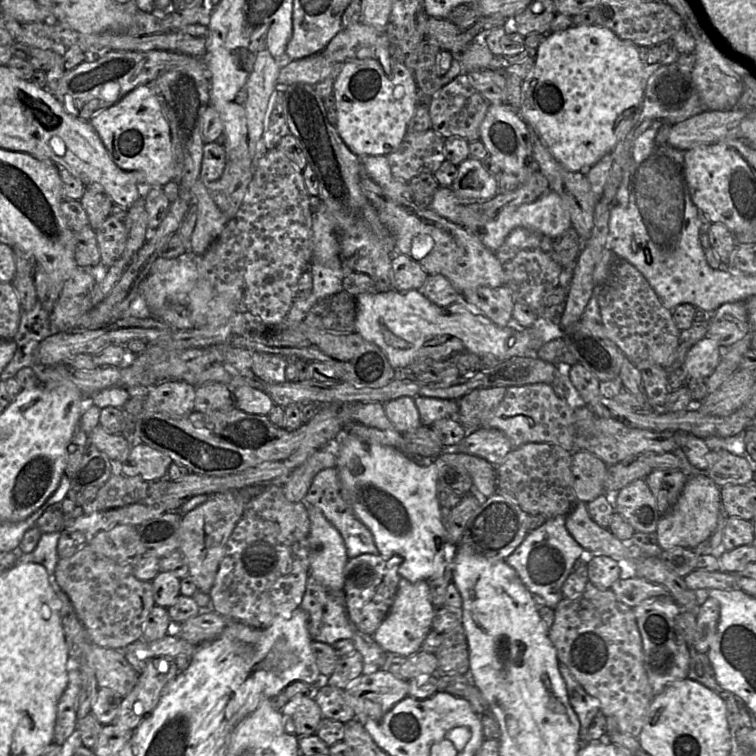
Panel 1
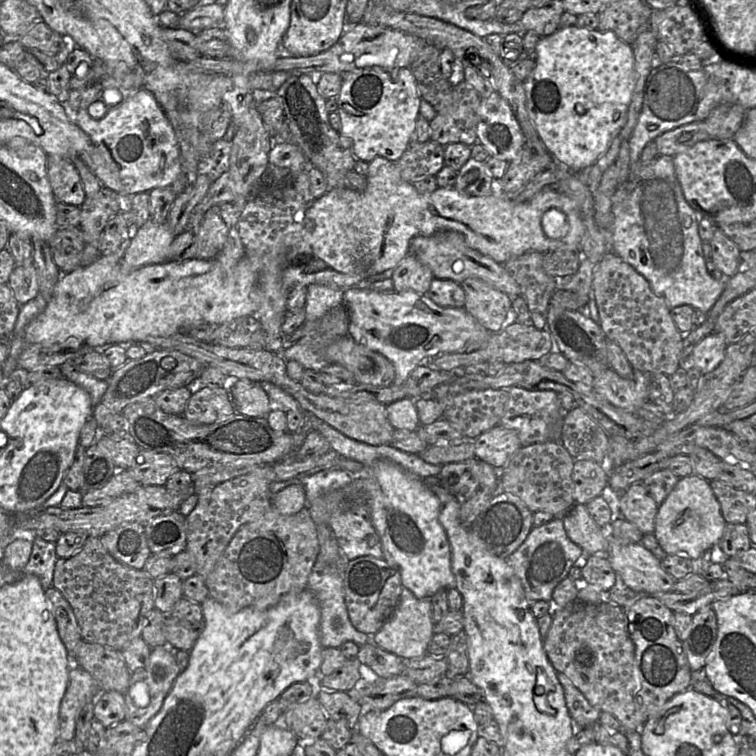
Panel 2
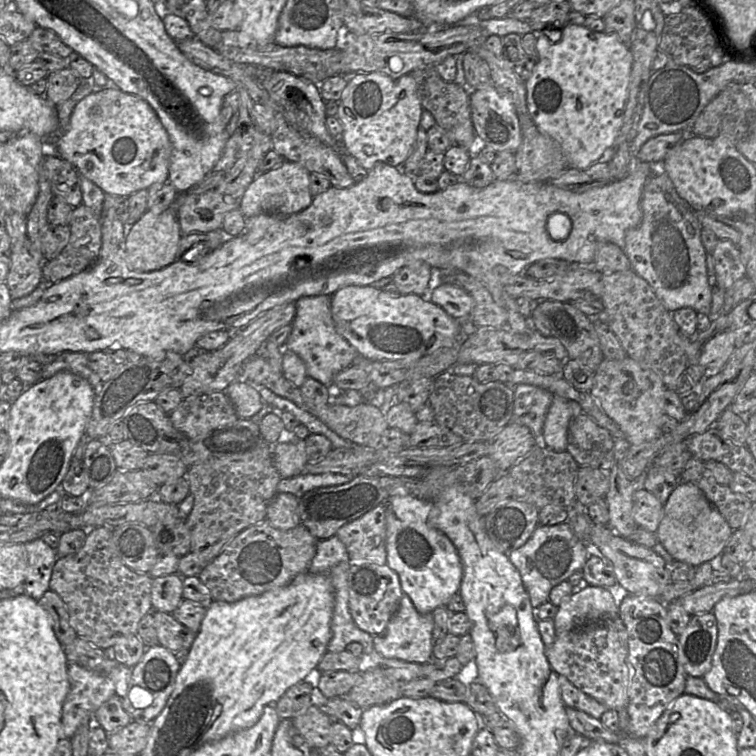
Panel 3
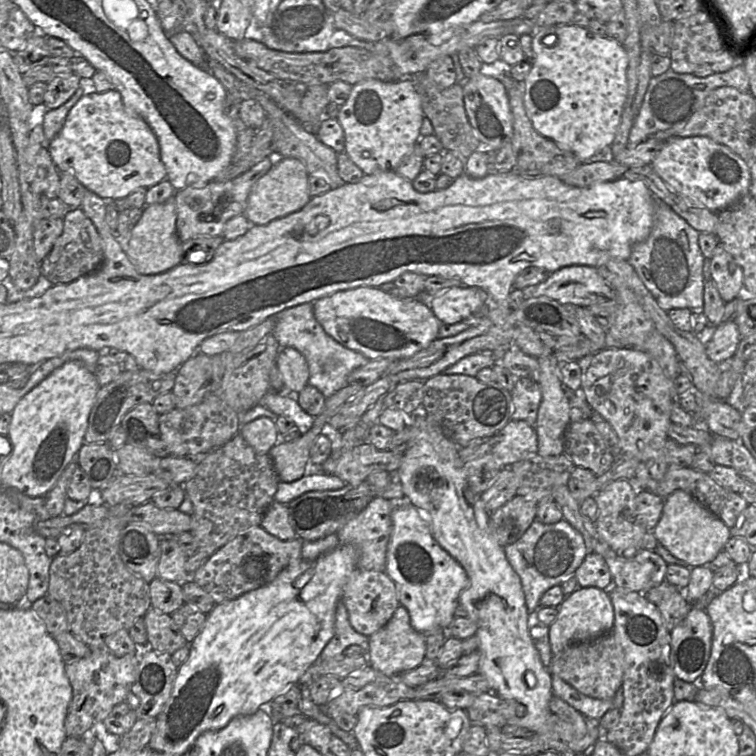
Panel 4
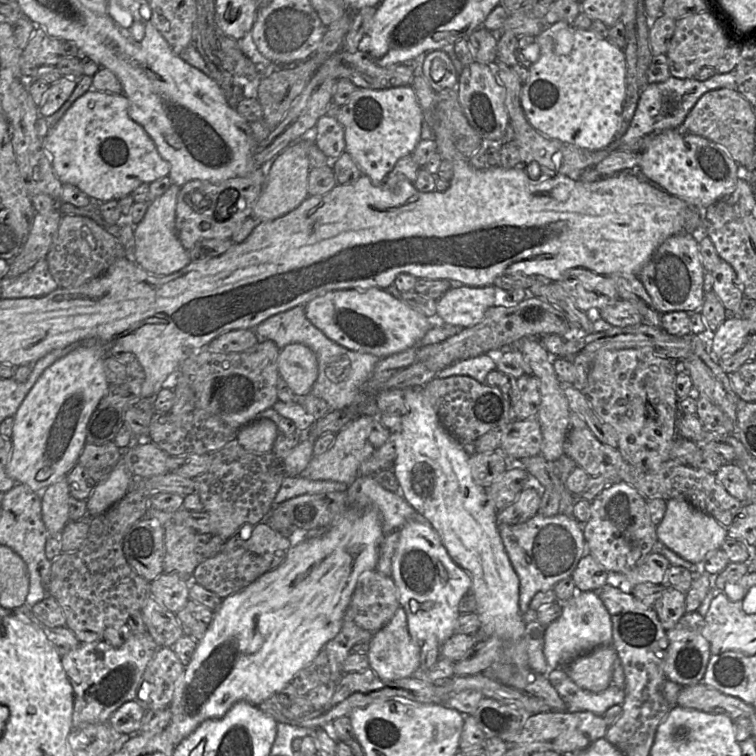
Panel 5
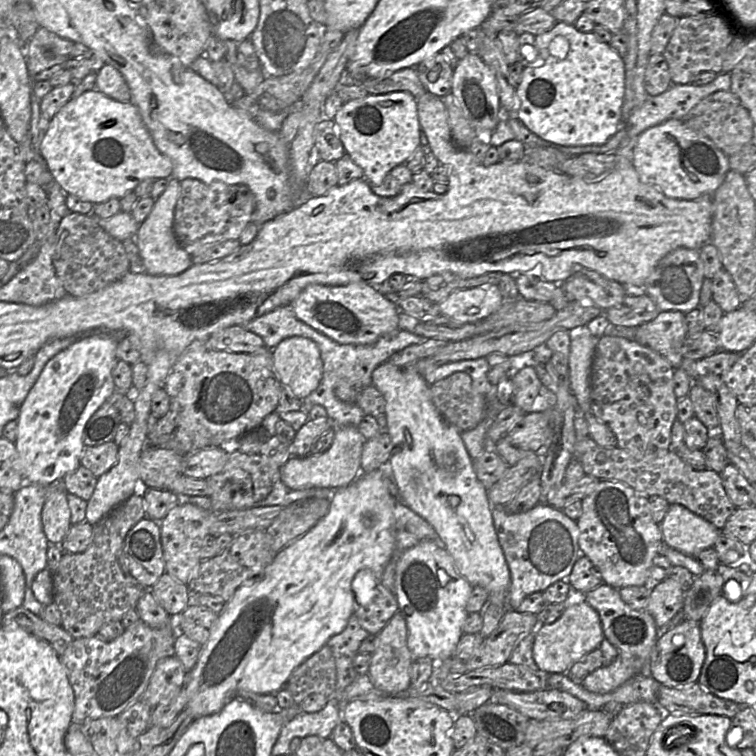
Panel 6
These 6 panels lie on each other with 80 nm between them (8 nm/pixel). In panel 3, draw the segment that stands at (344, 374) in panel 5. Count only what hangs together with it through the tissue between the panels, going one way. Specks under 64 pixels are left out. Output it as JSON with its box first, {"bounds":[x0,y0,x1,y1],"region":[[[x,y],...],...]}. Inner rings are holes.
{"bounds":[282,295,360,397],"region":[[[331,295],[303,296],[296,302],[296,312],[291,322],[292,330],[282,345],[282,351],[293,351],[305,363],[307,375],[326,386],[330,397],[340,395],[340,390],[332,386],[334,377],[353,364],[360,355],[335,328],[331,312]]]}

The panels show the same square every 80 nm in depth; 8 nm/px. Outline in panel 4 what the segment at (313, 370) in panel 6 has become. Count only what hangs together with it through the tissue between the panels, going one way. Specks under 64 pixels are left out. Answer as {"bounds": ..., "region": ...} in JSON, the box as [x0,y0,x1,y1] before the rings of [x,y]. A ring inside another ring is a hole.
{"bounds":[276,347,309,399],"region":[[[286,347],[279,352],[276,365],[282,374],[287,394],[290,392],[297,399],[297,394],[309,380],[309,366],[305,357],[297,349]]]}

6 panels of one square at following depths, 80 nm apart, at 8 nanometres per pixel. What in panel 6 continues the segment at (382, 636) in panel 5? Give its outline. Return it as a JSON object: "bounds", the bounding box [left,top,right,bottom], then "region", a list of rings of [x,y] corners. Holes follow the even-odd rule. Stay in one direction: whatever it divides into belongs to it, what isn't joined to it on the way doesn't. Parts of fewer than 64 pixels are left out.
{"bounds":[367,611,413,694],"region":[[[398,611],[376,635],[376,648],[367,674],[374,686],[385,694],[404,694],[410,687],[413,661],[407,645],[406,621]]]}

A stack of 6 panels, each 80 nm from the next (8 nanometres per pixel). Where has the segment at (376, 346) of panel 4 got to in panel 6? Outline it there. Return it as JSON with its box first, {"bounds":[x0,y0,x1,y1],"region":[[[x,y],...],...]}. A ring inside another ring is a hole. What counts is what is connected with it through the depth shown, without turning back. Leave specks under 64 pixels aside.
{"bounds":[290,282,401,345],"region":[[[353,282],[346,285],[310,284],[290,303],[296,317],[340,344],[369,345],[400,330],[401,312],[374,287]]]}

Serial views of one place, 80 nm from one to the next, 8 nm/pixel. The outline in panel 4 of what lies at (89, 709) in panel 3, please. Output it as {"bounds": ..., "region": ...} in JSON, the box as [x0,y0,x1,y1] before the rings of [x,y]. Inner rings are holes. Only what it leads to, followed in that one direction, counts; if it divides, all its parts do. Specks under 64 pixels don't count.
{"bounds":[65,648,140,737],"region":[[[106,648],[93,649],[90,656],[65,664],[65,672],[73,689],[65,719],[67,737],[82,737],[89,729],[100,726],[114,706],[126,700],[135,680],[140,652],[117,657]]]}

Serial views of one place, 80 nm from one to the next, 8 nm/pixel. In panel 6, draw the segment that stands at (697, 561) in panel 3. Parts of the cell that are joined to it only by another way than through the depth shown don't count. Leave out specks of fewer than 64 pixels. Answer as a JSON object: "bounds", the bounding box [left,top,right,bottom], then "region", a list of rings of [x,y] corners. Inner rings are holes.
{"bounds":[660,504,721,557],"region":[[[670,504],[668,512],[660,523],[660,530],[663,540],[669,547],[693,557],[704,549],[712,548],[721,535],[721,530],[712,523],[680,504]]]}

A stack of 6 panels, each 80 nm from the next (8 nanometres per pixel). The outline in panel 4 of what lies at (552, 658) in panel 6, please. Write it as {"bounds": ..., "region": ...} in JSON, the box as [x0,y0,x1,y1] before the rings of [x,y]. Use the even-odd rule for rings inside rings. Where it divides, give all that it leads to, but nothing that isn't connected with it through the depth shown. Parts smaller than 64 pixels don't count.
{"bounds":[549,584,614,655],"region":[[[577,584],[576,590],[572,594],[566,596],[566,598],[558,606],[558,615],[555,621],[549,626],[551,652],[553,655],[556,655],[571,644],[585,642],[597,638],[612,631],[613,626],[614,608],[608,592],[597,587],[581,588]]]}

